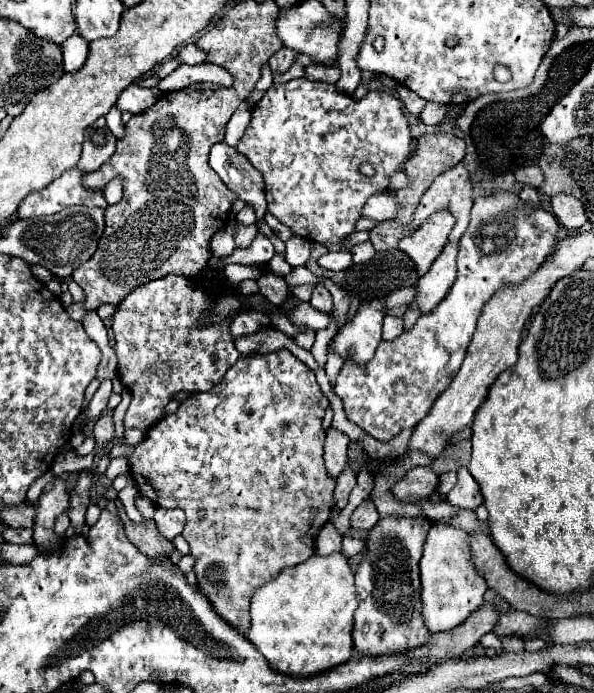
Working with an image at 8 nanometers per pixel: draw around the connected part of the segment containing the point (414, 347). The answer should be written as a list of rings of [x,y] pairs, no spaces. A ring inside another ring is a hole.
[[[495,191],[489,197],[477,197],[471,209],[469,227],[459,241],[457,279],[451,285],[447,297],[429,315],[419,317],[411,331],[401,333],[393,341],[381,341],[375,357],[367,365],[355,365],[353,361],[345,361],[335,383],[335,393],[343,399],[347,419],[379,441],[389,441],[399,431],[415,427],[415,423],[419,423],[429,413],[435,397],[445,391],[457,375],[475,333],[477,317],[481,315],[483,305],[497,289],[527,279],[527,275],[531,275],[549,255],[557,231],[559,221],[555,219],[555,215],[551,215],[551,211],[523,201],[515,191]]]

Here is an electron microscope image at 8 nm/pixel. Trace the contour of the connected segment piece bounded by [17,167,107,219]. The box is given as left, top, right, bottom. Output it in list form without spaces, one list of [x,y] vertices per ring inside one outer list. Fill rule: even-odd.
[[[75,167],[65,171],[59,179],[51,181],[47,187],[27,195],[17,209],[19,219],[31,219],[41,215],[53,215],[63,211],[71,205],[91,205],[91,207],[107,207],[107,201],[103,193],[99,191],[87,191],[81,185],[83,173]]]

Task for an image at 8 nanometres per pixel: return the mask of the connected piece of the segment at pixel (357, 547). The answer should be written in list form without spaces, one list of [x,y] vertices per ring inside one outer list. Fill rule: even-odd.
[[[349,537],[343,539],[343,555],[345,557],[357,555],[363,547],[365,547],[365,541],[361,541],[361,539],[349,539]]]

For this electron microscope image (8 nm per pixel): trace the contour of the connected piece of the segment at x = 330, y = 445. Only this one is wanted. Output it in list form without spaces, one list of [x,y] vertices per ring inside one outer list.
[[[329,427],[325,439],[325,467],[331,477],[337,477],[343,471],[347,463],[347,451],[349,451],[349,437],[343,431]]]

